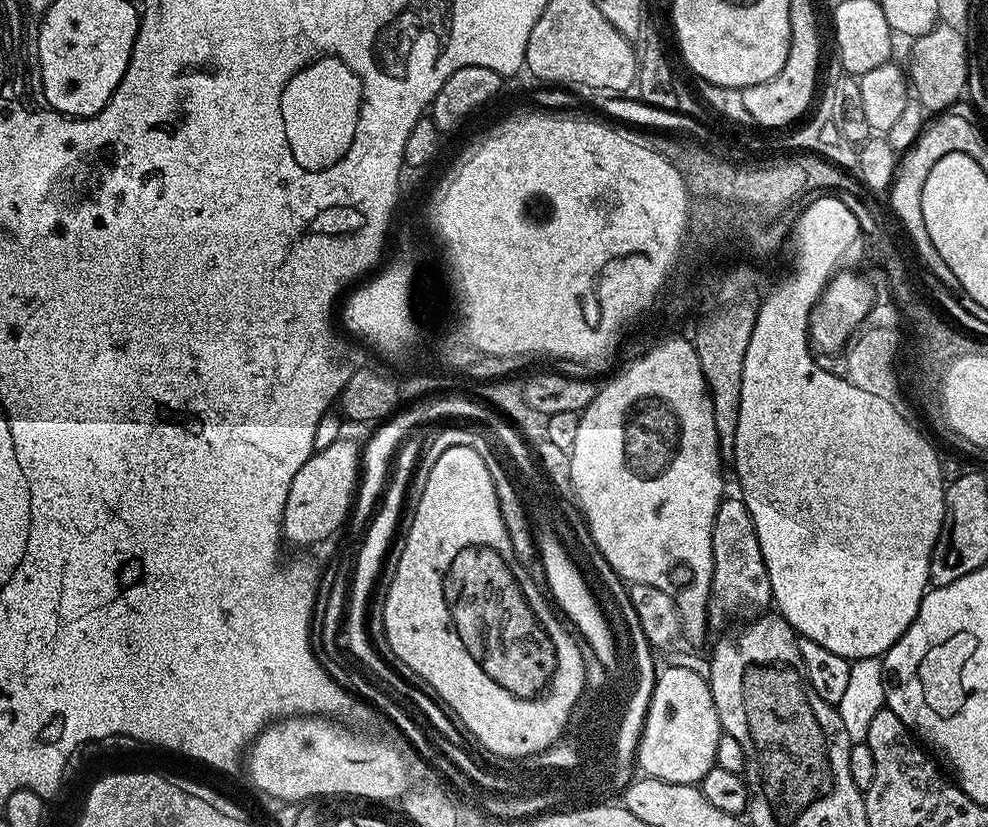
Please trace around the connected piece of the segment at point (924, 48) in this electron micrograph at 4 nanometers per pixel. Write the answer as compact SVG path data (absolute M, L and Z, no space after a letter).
M940 22L926 34L915 37L911 44L906 76L910 81L915 103L929 113L943 113L965 95L968 86L968 54L965 35Z

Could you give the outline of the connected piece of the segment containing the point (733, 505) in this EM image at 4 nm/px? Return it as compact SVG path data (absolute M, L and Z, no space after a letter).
M725 495L714 514L712 557L714 574L708 595L708 623L713 629L731 620L755 617L767 609L764 608L767 604L769 607L773 603L770 578L762 558L762 546L758 546L758 534L754 530L754 518L750 518L750 510L739 495Z

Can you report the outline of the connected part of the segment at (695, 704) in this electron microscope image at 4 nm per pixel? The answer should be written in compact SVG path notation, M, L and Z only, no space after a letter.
M661 667L647 701L648 717L644 723L640 741L637 742L635 767L644 776L662 782L699 785L700 780L706 778L710 769L716 767L718 742L722 735L718 710L714 706L714 698L707 679L701 673L699 676L692 668Z

